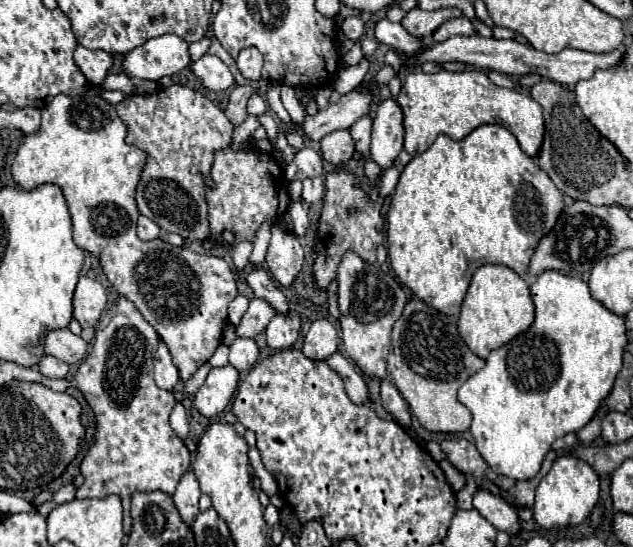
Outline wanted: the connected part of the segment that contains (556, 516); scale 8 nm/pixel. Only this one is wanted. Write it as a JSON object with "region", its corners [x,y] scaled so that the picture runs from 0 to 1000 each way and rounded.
{"region":[[[891,832],[875,843],[872,857],[847,890],[847,916],[844,916],[844,949],[853,963],[894,963],[894,960],[916,960],[938,931],[948,909],[948,872],[938,857],[904,832]]]}

